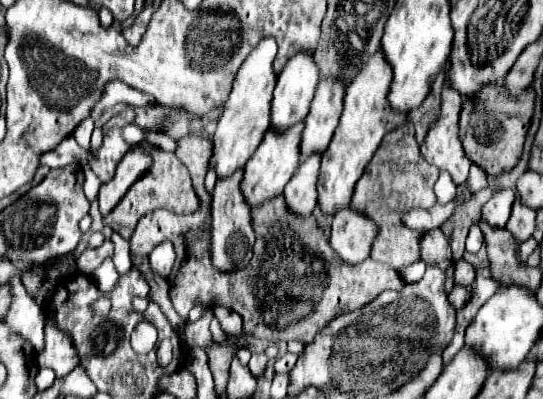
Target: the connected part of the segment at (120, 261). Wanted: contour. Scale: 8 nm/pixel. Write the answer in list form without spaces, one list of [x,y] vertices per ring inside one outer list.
[[[112,233],[112,243],[114,243],[114,267],[116,271],[122,275],[128,271],[128,267],[132,267],[130,263],[130,247],[128,247],[128,241],[122,239],[120,235]]]

